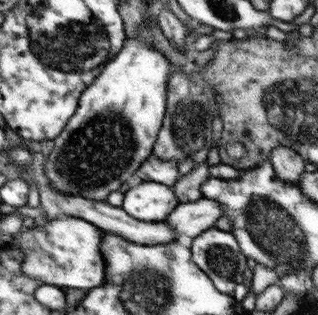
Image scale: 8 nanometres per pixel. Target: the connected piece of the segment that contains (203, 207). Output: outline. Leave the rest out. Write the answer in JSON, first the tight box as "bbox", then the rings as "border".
{"bbox":[167,197,223,239],"border":[[[201,197],[195,202],[177,206],[177,214],[173,214],[173,218],[167,218],[167,222],[171,222],[177,236],[185,234],[194,239],[205,230],[215,227],[217,220],[223,215],[221,203]]]}

